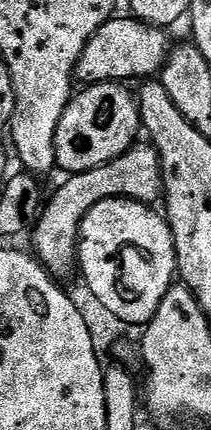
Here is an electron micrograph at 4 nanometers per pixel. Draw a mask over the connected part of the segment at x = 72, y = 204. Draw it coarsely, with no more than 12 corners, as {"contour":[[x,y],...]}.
{"contour":[[156,147],[70,174],[32,228],[50,275],[75,271],[85,214],[163,195]]}

